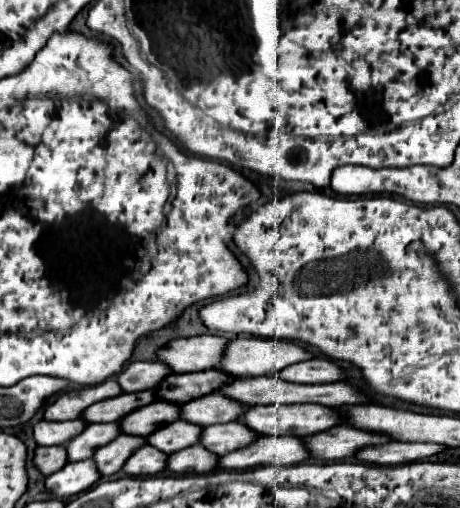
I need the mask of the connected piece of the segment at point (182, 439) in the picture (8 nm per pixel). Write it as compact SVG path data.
M176 420L168 426L162 426L160 430L146 436L146 442L154 448L158 448L164 454L178 452L182 448L188 448L198 442L198 434L202 432L200 426L190 426L190 422Z

